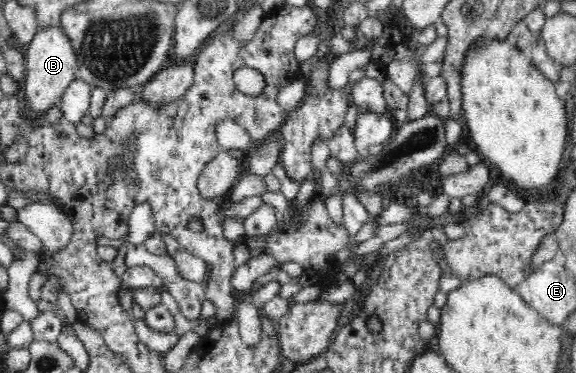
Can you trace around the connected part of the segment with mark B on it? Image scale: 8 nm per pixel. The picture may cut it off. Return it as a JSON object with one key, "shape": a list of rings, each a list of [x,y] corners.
{"shape":[[[44,25],[37,29],[30,41],[24,47],[25,76],[22,79],[22,88],[25,98],[27,114],[38,118],[46,114],[48,108],[58,106],[66,85],[77,76],[78,69],[75,51],[70,37],[59,25]]]}

